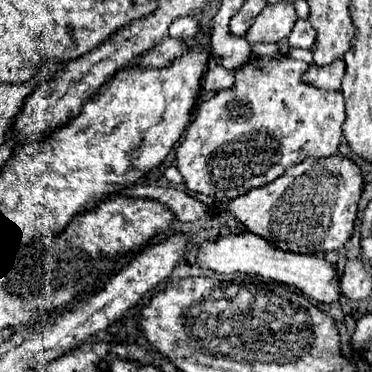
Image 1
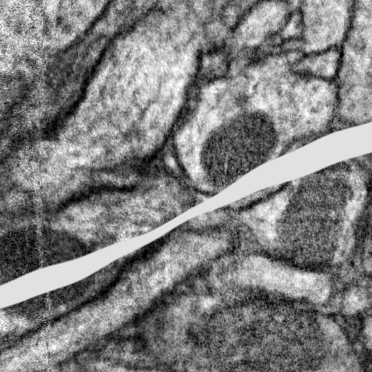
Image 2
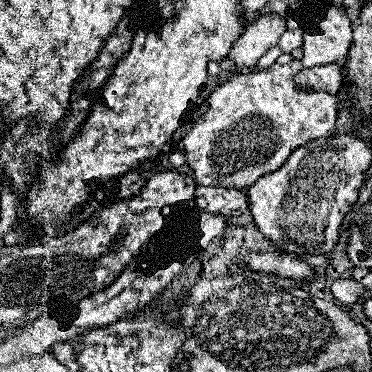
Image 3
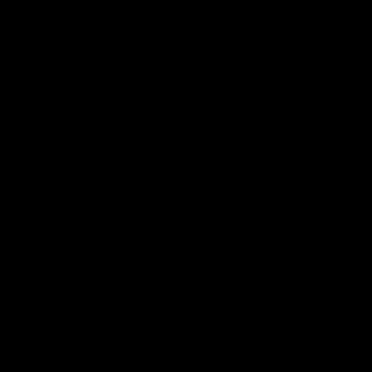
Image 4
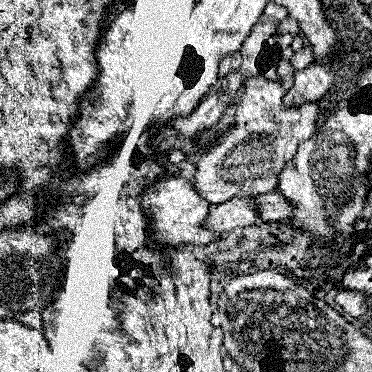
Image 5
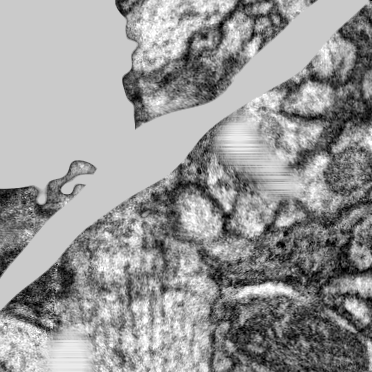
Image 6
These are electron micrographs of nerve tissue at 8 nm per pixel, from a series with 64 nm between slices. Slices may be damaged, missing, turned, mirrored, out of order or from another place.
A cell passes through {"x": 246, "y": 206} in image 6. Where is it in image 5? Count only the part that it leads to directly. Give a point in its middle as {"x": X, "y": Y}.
{"x": 237, "y": 214}

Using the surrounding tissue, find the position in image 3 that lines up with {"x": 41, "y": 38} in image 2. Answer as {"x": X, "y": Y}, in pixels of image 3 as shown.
{"x": 49, "y": 56}

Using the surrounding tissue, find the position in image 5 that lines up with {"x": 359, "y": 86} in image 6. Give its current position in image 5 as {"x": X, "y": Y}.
{"x": 351, "y": 71}

